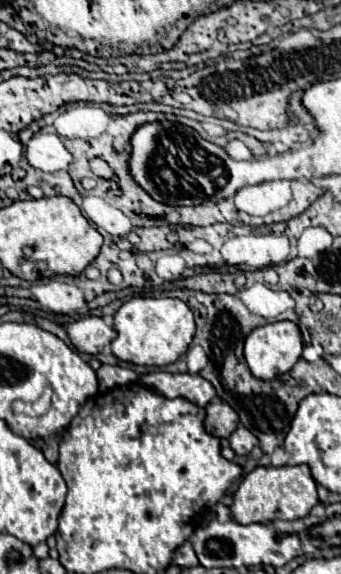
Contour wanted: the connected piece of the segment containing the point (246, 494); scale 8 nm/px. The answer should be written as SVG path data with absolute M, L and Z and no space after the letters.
M294 465L294 467L256 467L250 471L238 491L234 493L234 501L230 505L232 519L250 525L250 523L272 523L272 521L294 521L302 519L310 513L310 509L318 503L316 493L316 481L310 475L310 469L306 465Z

